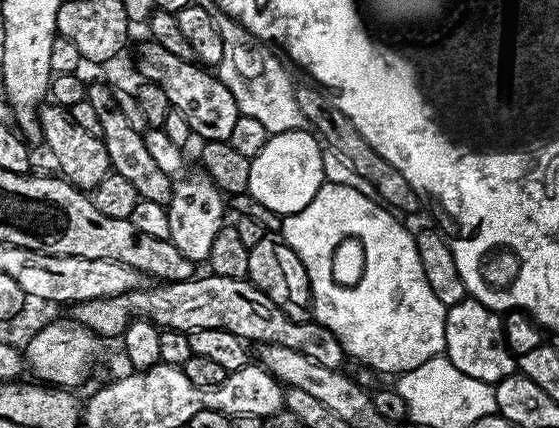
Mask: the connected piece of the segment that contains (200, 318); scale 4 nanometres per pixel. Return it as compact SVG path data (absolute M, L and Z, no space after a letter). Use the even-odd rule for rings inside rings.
M195 275L188 281L167 281L158 283L155 289L143 287L132 289L124 295L101 297L91 301L80 301L73 306L73 320L79 325L88 327L103 339L121 338L125 329L135 318L146 318L162 329L178 329L182 333L191 333L197 329L216 327L224 331L232 331L232 335L242 338L247 343L258 341L259 346L279 345L292 347L292 351L300 351L300 355L308 355L308 359L316 359L324 367L342 369L346 360L346 352L342 349L342 340L328 327L324 327L313 319L293 321L254 286L249 279L228 279L213 275Z

